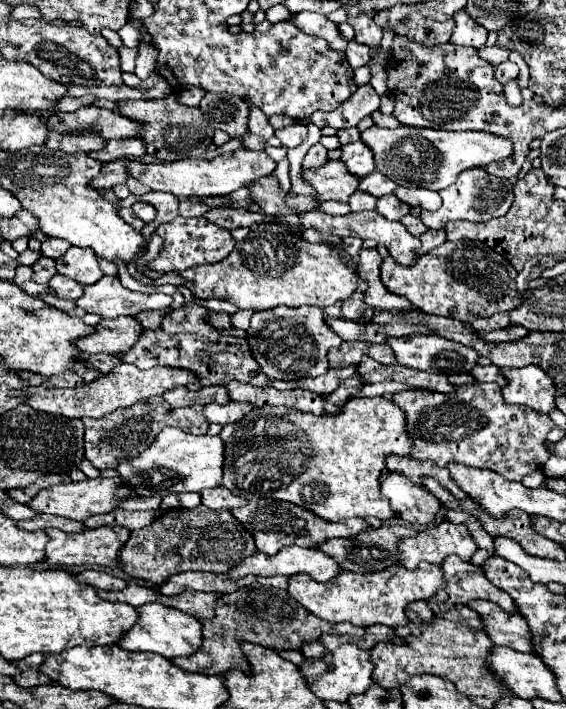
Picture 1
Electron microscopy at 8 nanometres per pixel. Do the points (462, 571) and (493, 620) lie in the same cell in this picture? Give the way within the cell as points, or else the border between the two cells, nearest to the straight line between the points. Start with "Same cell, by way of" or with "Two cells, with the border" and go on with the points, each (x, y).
Two cells, with the border (468, 605), (472, 600), (487, 600), (494, 602), (494, 604), (497, 604), (506, 612), (518, 613)

